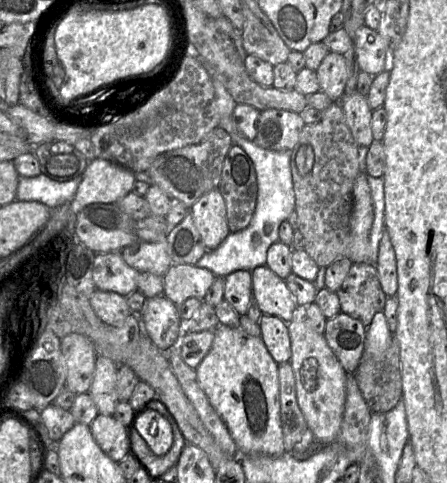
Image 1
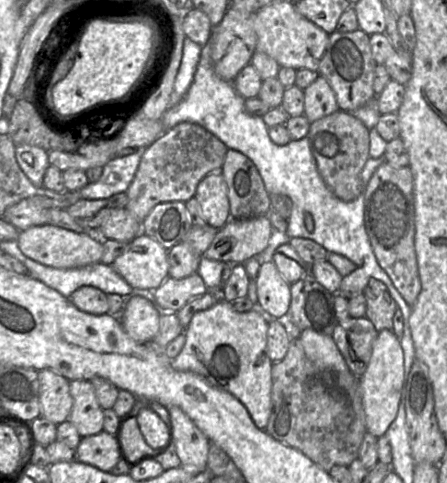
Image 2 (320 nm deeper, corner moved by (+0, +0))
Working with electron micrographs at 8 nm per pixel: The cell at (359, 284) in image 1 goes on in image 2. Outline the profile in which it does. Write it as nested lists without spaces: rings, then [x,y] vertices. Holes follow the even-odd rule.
[[[370,277],[363,295],[366,298],[366,318],[379,332],[393,330],[393,316],[397,303],[390,295],[387,287],[379,280]]]

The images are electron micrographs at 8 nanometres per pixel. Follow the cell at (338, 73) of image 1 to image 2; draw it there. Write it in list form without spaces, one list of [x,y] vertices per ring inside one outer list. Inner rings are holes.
[[[318,76],[304,91],[304,114],[310,124],[339,110],[336,96],[323,76]]]

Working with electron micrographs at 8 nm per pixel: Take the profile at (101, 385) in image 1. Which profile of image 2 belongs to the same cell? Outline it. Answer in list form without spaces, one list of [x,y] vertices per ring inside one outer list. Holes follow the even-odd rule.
[[[70,381],[70,394],[73,407],[69,421],[76,427],[82,438],[100,433],[103,430],[104,415],[90,381]]]

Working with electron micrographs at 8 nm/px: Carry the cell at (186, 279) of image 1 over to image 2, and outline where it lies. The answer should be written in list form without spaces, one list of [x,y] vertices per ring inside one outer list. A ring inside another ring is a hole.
[[[198,273],[182,279],[168,277],[152,292],[152,301],[163,312],[178,312],[190,300],[208,292],[208,288]]]

